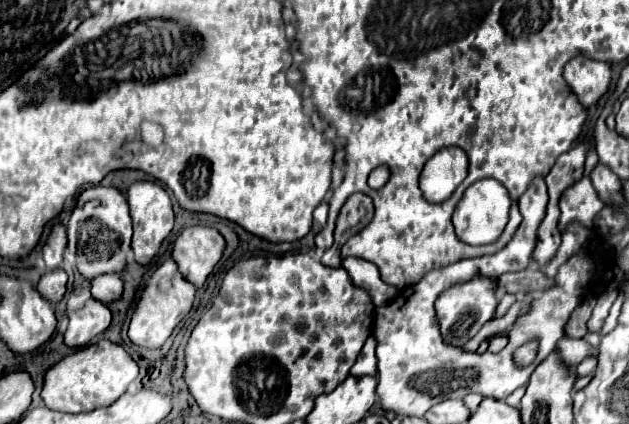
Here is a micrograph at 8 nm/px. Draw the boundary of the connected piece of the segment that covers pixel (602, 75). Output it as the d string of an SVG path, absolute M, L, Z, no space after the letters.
M573 57L563 71L565 81L579 97L579 101L589 107L595 105L611 85L611 65L587 57Z

